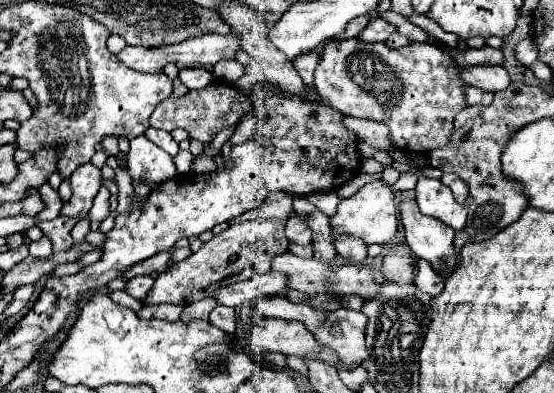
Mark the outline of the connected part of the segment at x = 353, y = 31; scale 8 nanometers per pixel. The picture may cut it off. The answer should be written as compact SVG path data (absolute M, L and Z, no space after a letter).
M361 16L361 18L355 18L355 20L351 20L349 22L349 26L343 30L343 34L341 36L337 36L339 40L347 40L347 38L355 38L363 28L365 28L365 24L369 22L371 18L369 16Z

